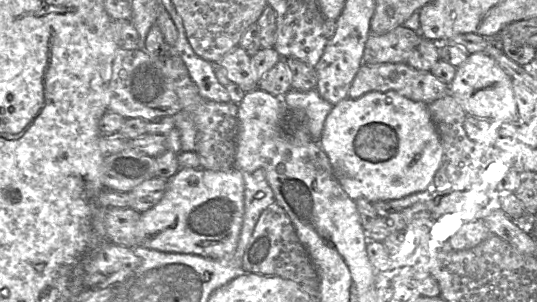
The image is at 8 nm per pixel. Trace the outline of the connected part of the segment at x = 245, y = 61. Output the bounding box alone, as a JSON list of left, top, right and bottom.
[218,46,259,92]

